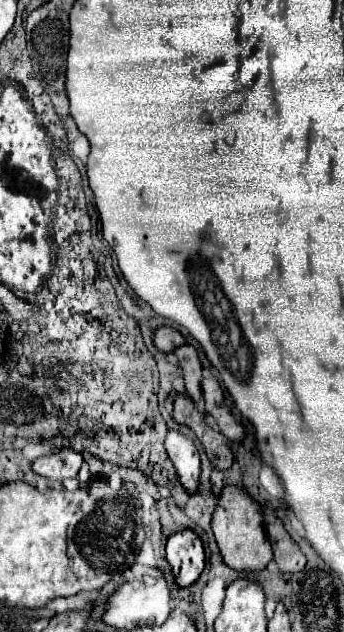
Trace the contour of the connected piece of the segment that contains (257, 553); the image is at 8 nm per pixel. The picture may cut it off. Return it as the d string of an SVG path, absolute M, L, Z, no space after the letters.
M237 487L223 489L219 503L217 503L217 509L213 513L211 529L217 539L223 563L227 567L231 567L233 571L241 571L241 573L263 571L267 567L267 563L273 559L273 555L271 555L271 545L265 537L265 529L261 527L261 523L263 523L261 507L251 497L247 497Z

